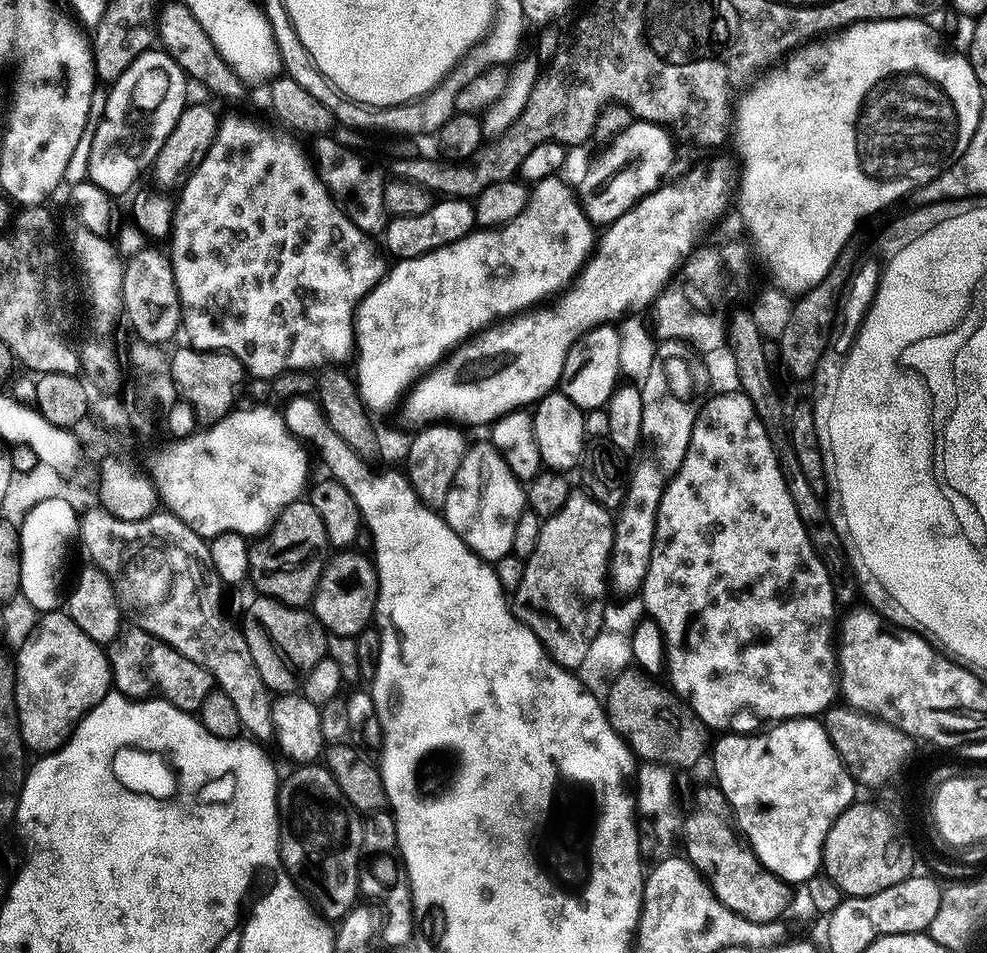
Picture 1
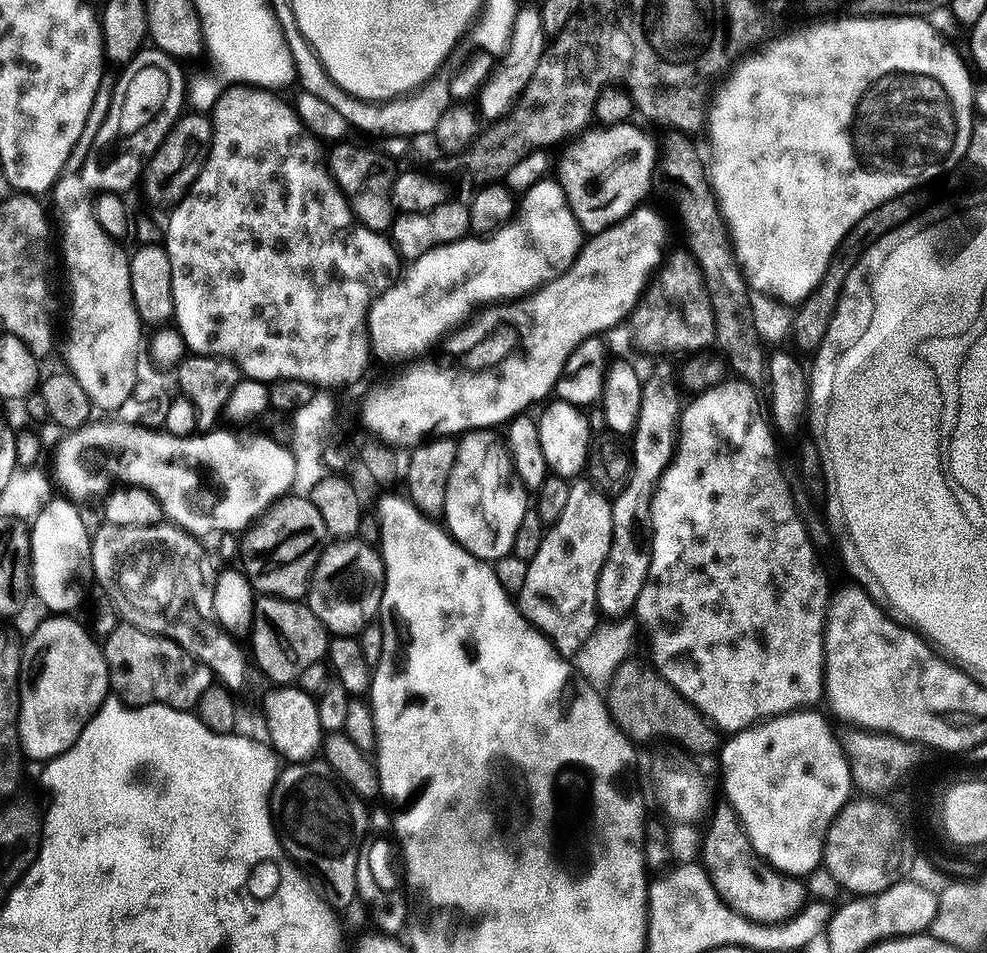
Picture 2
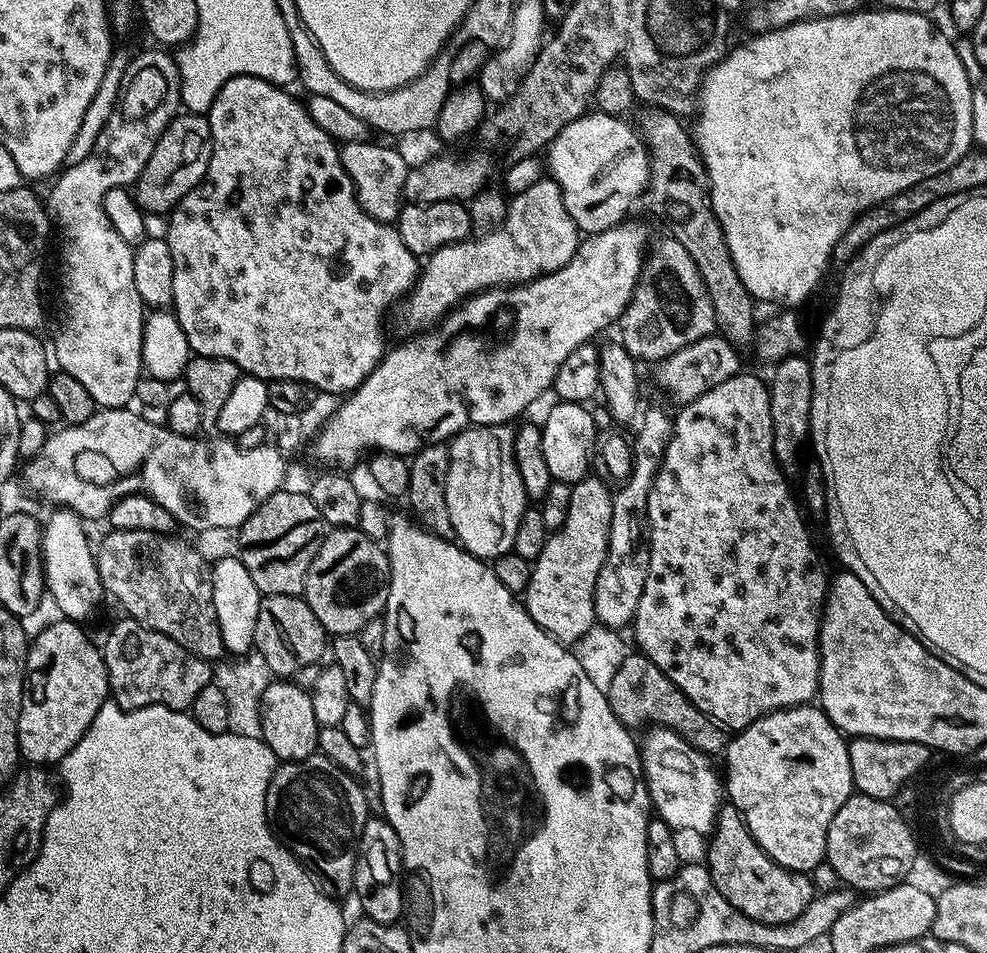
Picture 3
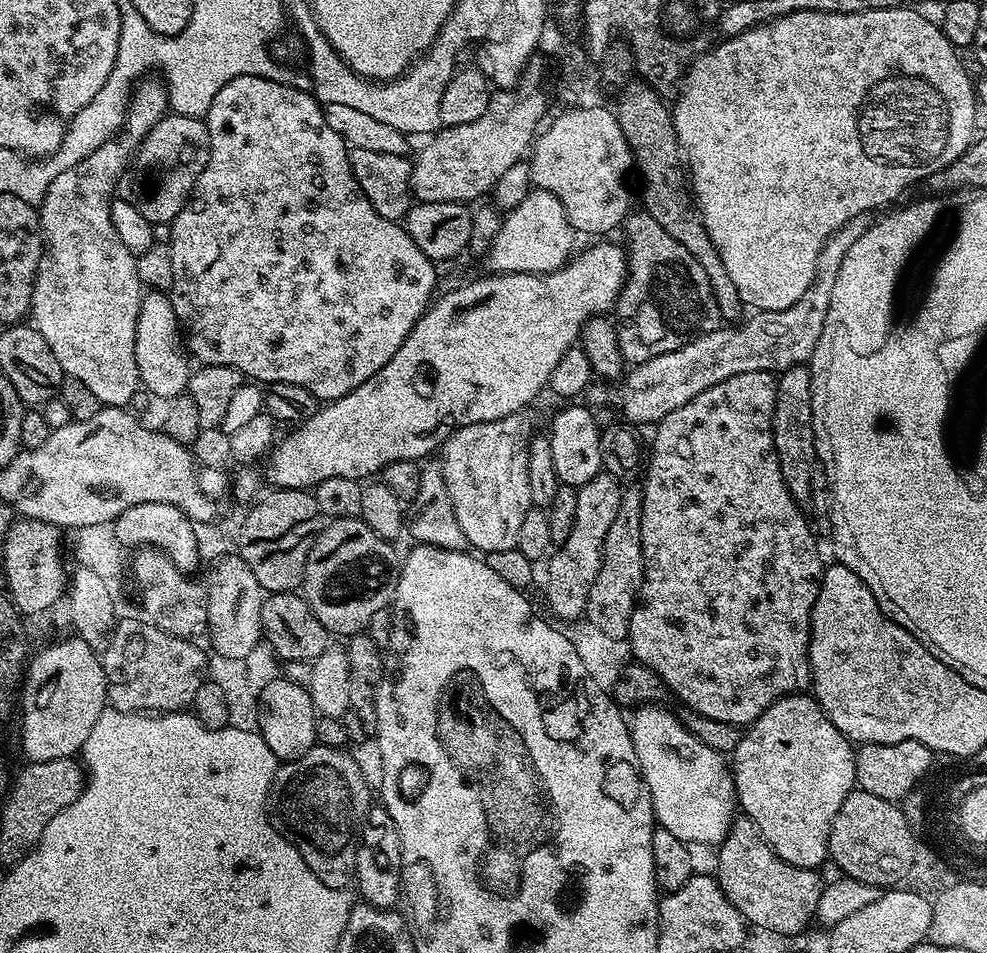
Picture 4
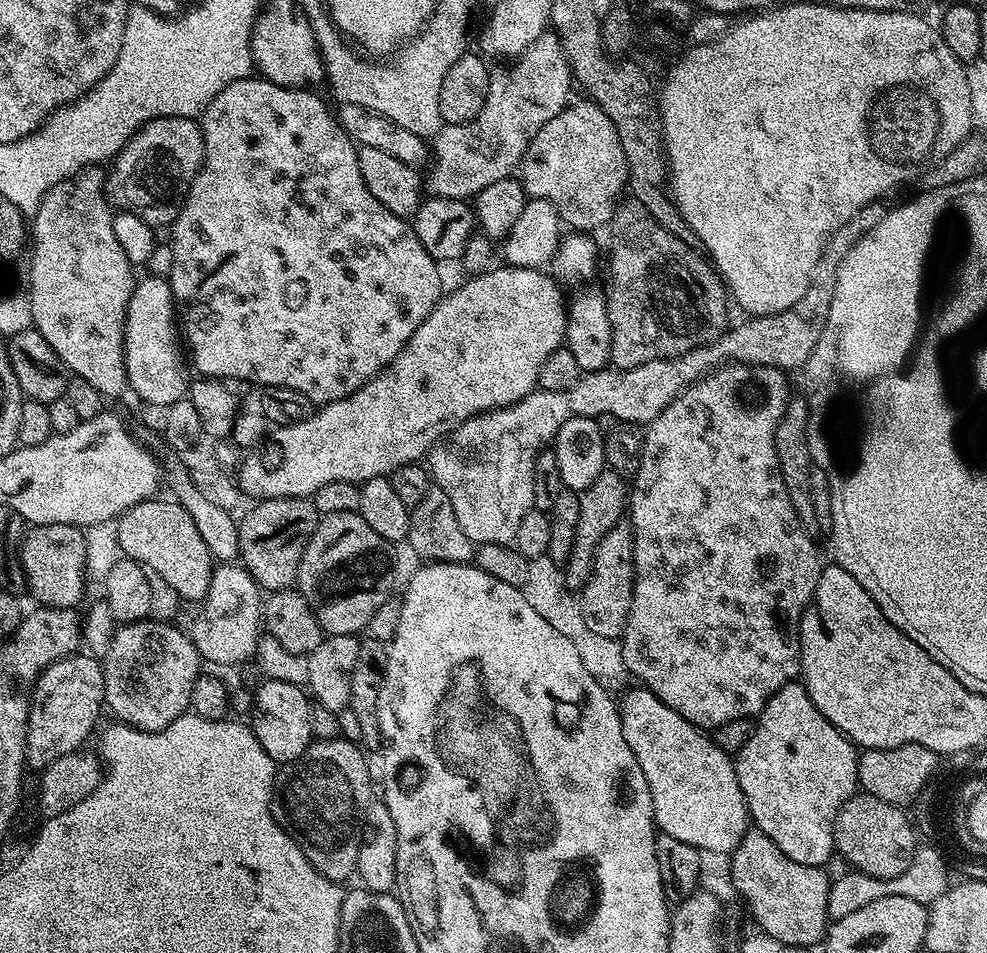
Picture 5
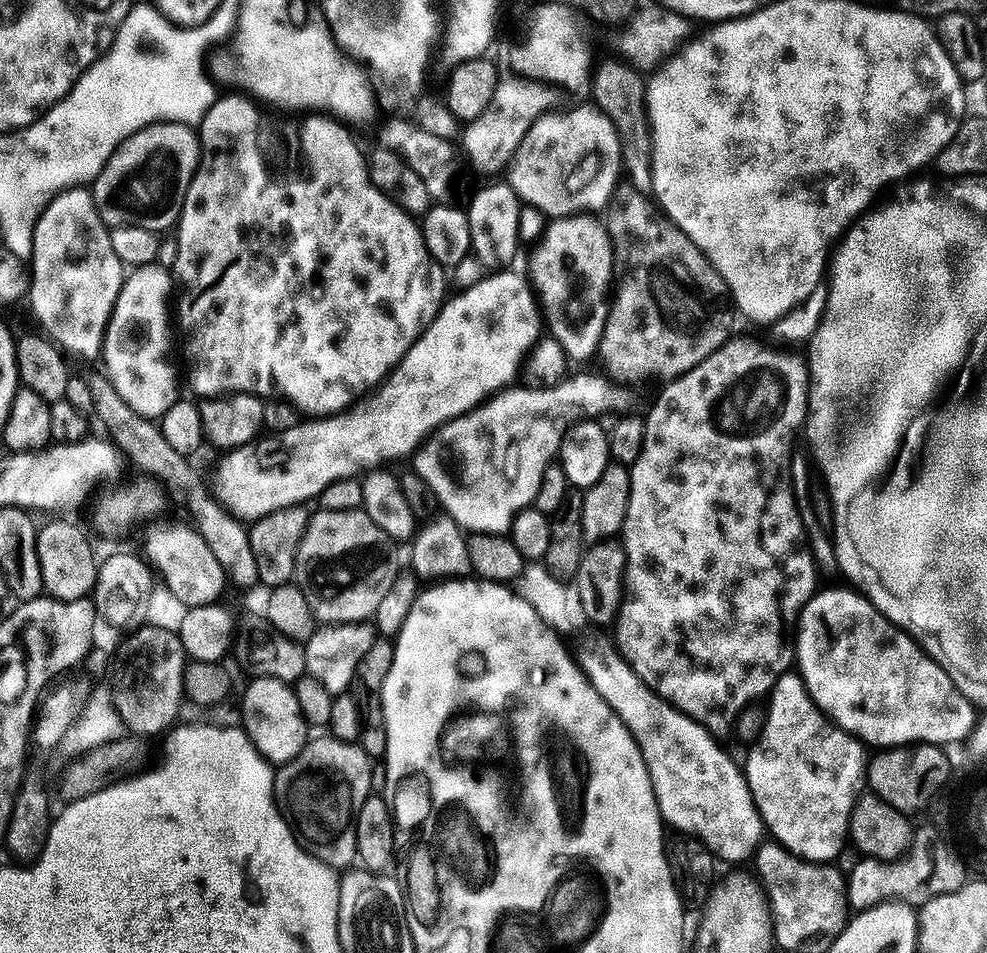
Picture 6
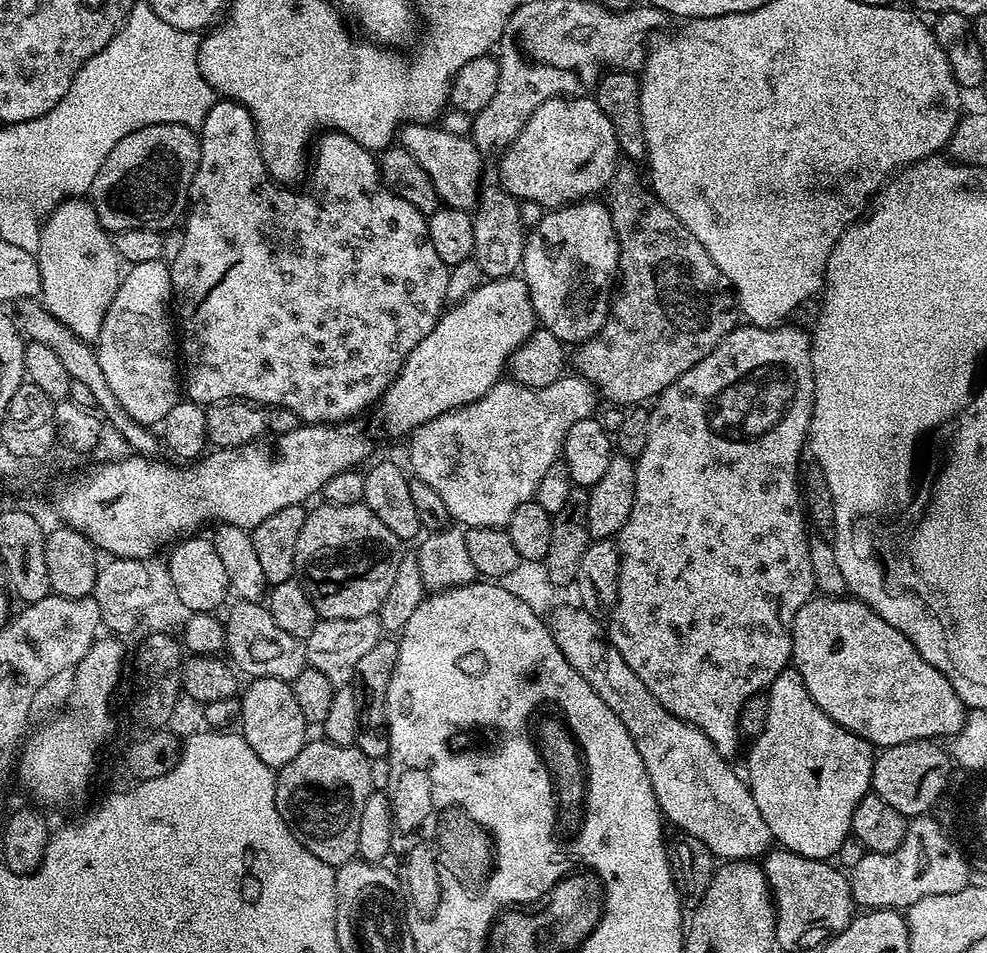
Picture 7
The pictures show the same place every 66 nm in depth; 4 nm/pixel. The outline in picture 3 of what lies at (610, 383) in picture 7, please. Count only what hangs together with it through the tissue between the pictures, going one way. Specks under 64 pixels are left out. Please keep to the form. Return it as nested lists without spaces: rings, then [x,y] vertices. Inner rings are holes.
[[[664,234],[657,244],[655,241],[651,245],[634,294],[620,315],[619,328],[619,343],[640,362],[659,362],[716,332],[714,306],[710,306],[706,282],[702,282],[694,258],[671,234]]]

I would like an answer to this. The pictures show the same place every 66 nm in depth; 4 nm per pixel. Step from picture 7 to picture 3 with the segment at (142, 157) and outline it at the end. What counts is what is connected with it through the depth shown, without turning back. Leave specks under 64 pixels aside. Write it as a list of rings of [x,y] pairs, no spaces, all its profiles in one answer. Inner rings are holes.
[[[178,114],[166,126],[162,138],[154,146],[154,154],[144,163],[144,169],[134,185],[134,199],[145,213],[171,213],[190,190],[204,180],[212,157],[212,131],[204,114]]]

